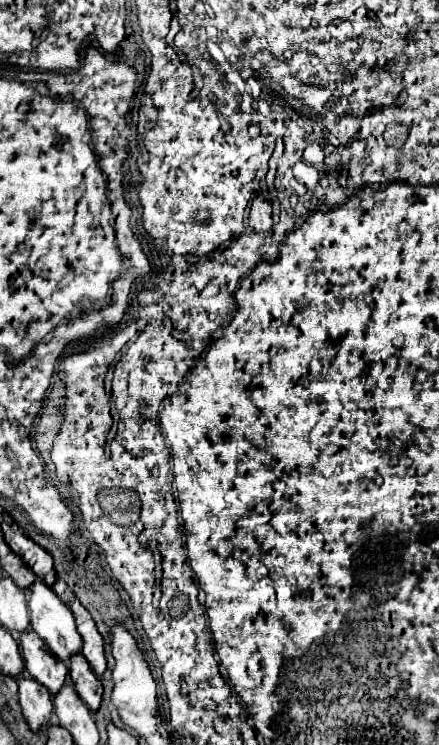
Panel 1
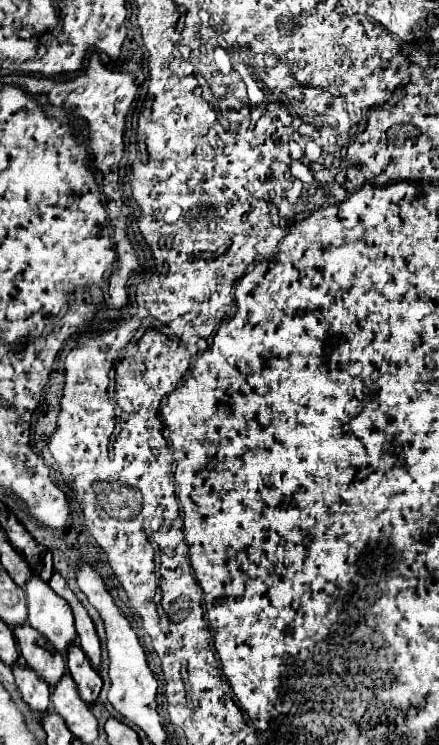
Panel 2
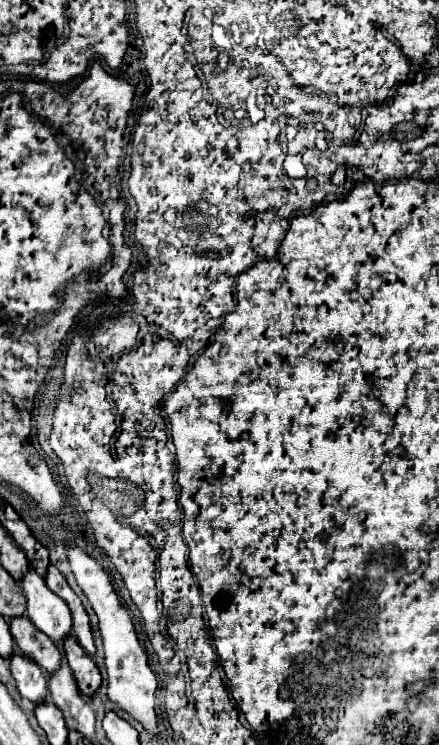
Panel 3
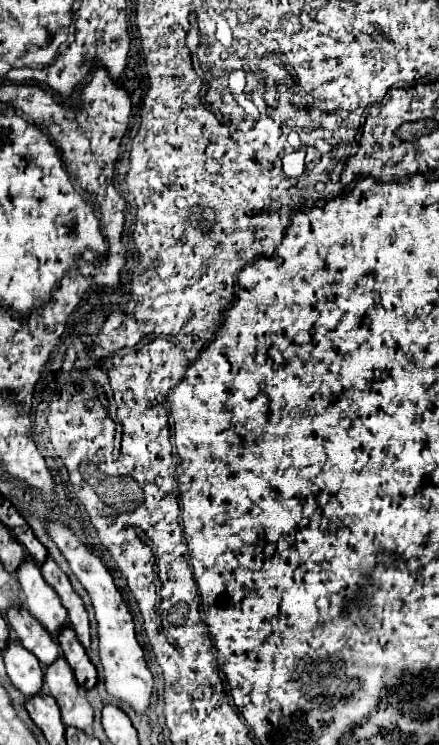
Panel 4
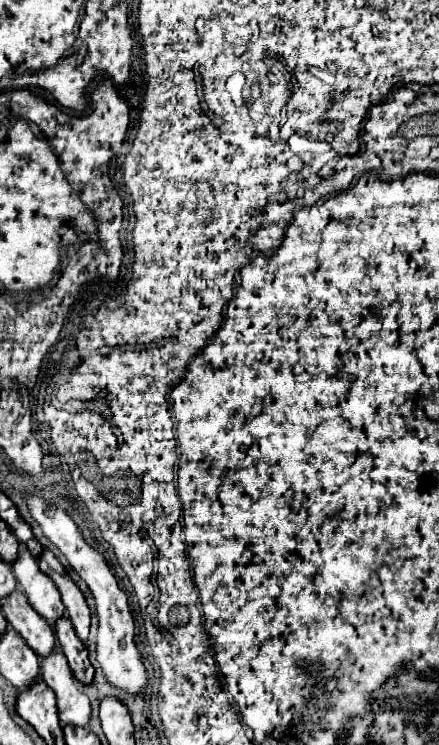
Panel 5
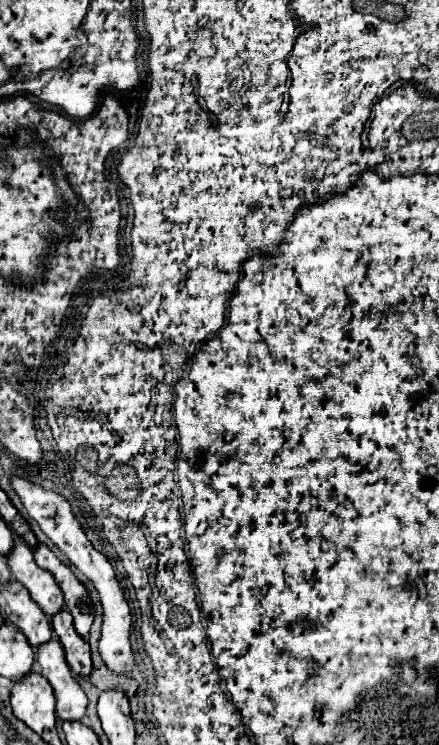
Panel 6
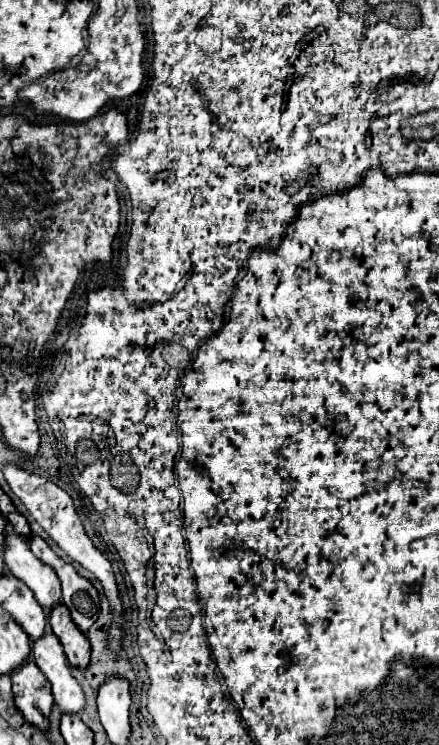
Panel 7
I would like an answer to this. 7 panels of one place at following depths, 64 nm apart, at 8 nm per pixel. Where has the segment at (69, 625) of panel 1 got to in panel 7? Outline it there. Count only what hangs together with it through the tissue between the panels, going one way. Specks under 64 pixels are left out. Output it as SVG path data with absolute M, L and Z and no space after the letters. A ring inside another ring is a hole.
M8 524L6 544L2 552L8 572L18 580L22 580L34 592L36 600L42 604L46 612L50 612L54 604L62 602L62 590L56 572L50 566L42 564L32 554L28 540L18 536L10 524Z

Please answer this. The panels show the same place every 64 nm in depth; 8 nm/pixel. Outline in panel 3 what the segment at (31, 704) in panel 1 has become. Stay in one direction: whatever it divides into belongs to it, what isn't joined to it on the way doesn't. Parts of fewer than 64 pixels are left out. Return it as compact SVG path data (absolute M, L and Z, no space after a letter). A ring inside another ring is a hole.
M14 654L10 658L10 670L12 670L12 678L24 698L28 698L34 704L46 700L48 680L32 660L28 660L20 654Z

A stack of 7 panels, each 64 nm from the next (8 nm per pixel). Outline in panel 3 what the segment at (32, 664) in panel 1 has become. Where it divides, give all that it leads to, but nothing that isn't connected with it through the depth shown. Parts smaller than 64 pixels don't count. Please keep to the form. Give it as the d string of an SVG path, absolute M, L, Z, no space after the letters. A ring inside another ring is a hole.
M26 616L12 620L10 632L16 640L20 654L36 662L44 670L44 674L50 676L60 668L62 654L58 646L48 636L44 636L34 624L30 624Z

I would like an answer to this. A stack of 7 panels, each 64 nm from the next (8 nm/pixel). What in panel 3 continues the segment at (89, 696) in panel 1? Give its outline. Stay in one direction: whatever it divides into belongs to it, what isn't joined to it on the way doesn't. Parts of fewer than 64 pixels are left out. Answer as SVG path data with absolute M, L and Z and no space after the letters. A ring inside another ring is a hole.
M68 636L64 640L64 654L74 672L80 692L84 696L94 696L102 684L102 676L100 676L98 666L94 664L94 660L80 648L80 644L72 636Z

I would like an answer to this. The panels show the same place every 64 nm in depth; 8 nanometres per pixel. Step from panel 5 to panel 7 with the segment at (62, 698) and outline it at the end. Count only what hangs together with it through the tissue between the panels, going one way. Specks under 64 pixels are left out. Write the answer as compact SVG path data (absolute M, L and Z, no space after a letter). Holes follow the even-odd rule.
M50 628L40 640L32 642L32 658L42 674L50 680L54 702L62 714L80 714L86 704L84 692L70 672L70 664L58 636Z

